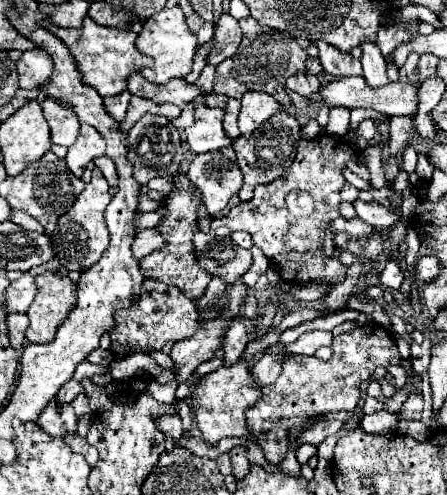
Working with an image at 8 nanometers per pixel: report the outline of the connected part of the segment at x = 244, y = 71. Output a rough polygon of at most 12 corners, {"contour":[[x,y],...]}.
{"contour":[[241,19],[242,41],[217,65],[213,91],[265,91],[283,111],[285,79],[307,51],[289,33]]}

